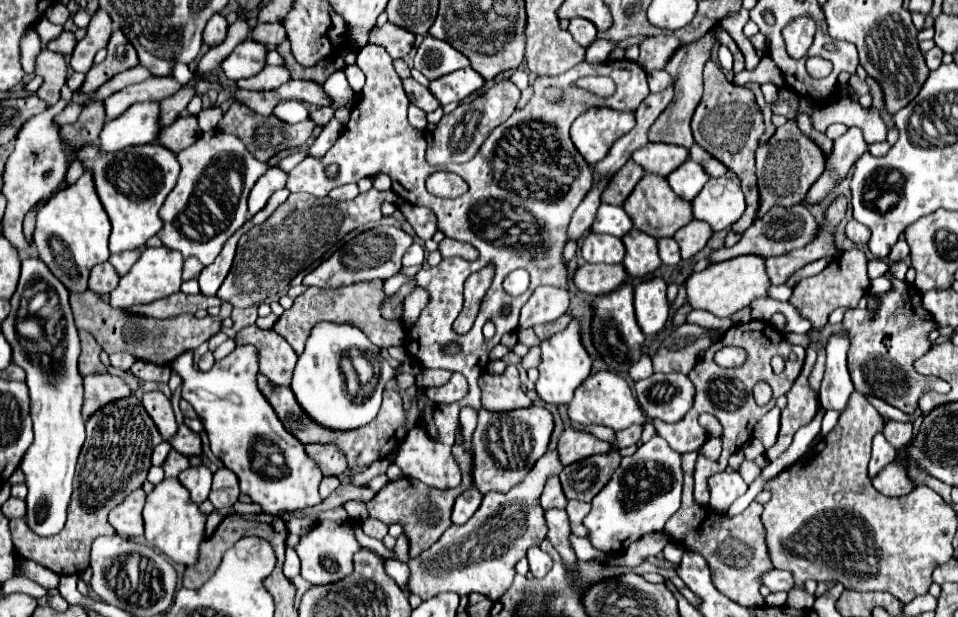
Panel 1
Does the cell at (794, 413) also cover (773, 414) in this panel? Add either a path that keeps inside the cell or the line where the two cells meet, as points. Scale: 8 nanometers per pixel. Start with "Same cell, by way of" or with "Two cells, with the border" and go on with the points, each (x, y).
Two cells, with the border (766, 449), (769, 449), (770, 447), (772, 447), (772, 445), (776, 444), (780, 428), (781, 411)

